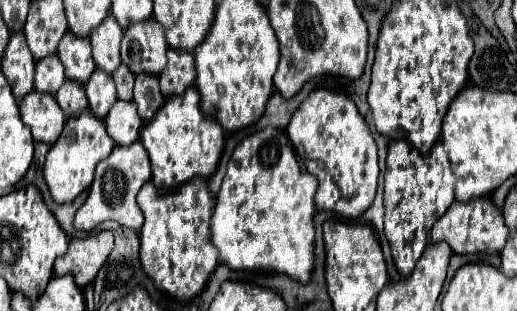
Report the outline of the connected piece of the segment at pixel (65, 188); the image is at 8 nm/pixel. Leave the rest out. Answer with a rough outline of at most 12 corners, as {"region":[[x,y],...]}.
{"region":[[89,109],[67,119],[43,167],[53,201],[93,183],[115,141]]}

